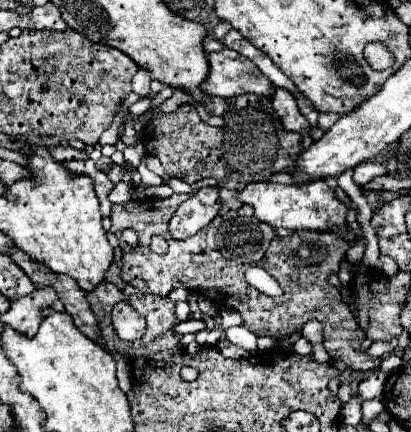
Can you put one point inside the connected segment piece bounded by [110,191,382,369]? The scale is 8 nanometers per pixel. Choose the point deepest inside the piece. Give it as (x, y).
(300, 263)

